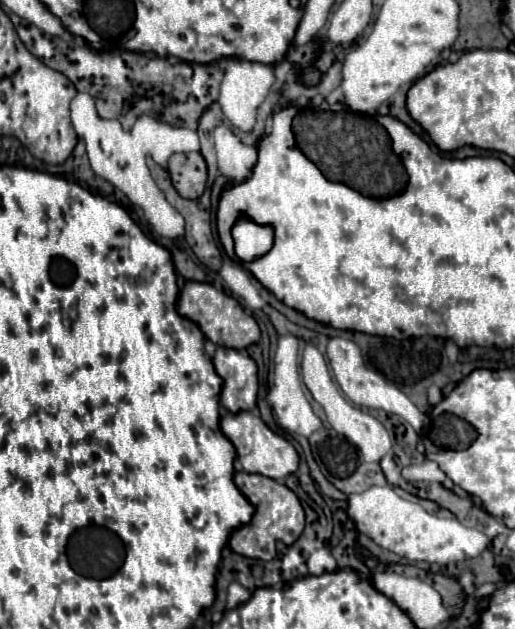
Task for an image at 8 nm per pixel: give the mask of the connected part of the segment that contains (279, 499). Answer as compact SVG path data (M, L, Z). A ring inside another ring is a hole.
M237 472L235 474L235 486L245 494L245 498L255 506L255 514L249 524L237 528L233 536L229 538L229 546L233 552L257 558L257 560L273 560L277 556L277 544L293 544L305 526L305 514L297 500L297 496L285 486L275 482L273 478L261 476L261 474L249 474L249 472Z

